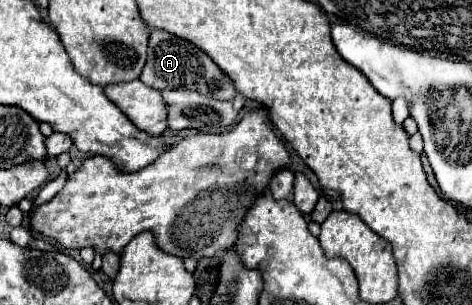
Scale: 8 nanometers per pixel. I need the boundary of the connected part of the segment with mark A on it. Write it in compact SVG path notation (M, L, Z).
M151 30L147 62L139 80L157 90L185 88L185 90L201 92L203 96L213 96L217 100L231 100L237 94L233 80L203 50L199 50L195 44L183 38L177 38L165 30Z

